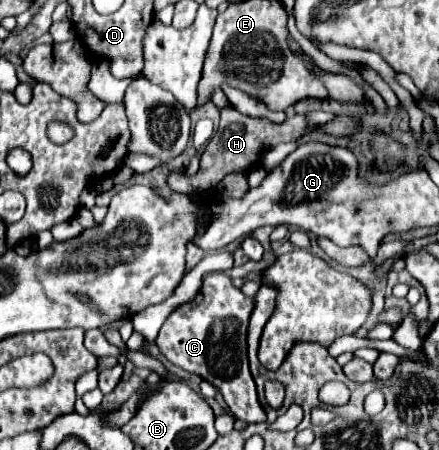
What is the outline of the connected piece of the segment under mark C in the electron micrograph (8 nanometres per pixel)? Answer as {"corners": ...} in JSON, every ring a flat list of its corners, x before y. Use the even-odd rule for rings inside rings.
{"corners":[[208,273,198,295,170,313,156,337,156,345,170,363,200,375,204,381,220,389,226,405,236,419,242,419,246,423,258,423,264,421,266,413,258,401,256,385,248,369,248,311,252,311,252,299,244,297,242,291,232,285,226,273]]}

